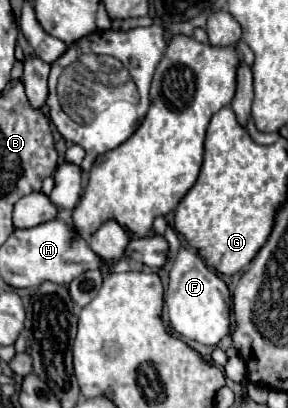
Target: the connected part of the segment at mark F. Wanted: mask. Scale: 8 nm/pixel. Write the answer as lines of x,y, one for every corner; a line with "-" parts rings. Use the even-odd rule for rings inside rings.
181,248
169,270
169,286
165,290
165,306
171,328
183,338
203,346
215,348
217,342
229,332
231,296
227,284
213,274
205,262
189,248

